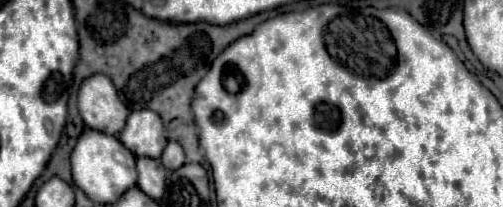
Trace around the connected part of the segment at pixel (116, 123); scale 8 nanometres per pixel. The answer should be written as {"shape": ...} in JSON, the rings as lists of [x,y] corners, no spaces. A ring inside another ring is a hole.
{"shape":[[[94,73],[80,85],[78,111],[86,127],[108,135],[116,135],[130,113],[120,101],[112,79],[104,73]]]}

